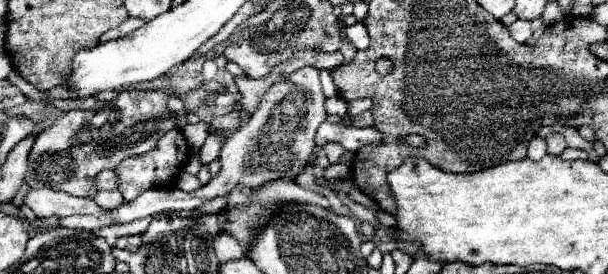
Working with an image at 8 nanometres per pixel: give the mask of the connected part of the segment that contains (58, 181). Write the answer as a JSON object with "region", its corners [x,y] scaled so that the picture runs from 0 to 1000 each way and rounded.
{"region":[[[258,325],[258,332],[196,332],[186,369],[163,376],[156,398],[123,398],[97,427],[81,471],[64,485],[51,558],[48,558],[48,624],[41,661],[48,682],[84,682],[107,697],[123,719],[150,719],[150,661],[169,617],[189,617],[196,588],[222,566],[235,566],[248,551],[262,500],[275,485],[291,449],[291,420],[278,405],[275,369],[281,339]]]}

